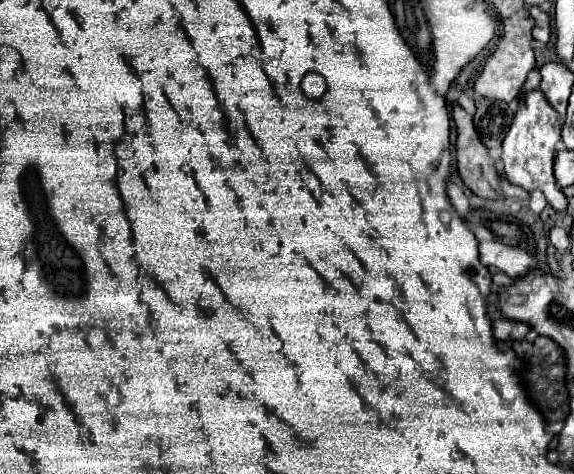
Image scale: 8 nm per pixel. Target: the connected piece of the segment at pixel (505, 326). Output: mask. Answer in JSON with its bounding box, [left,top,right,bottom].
[493,319,519,339]

